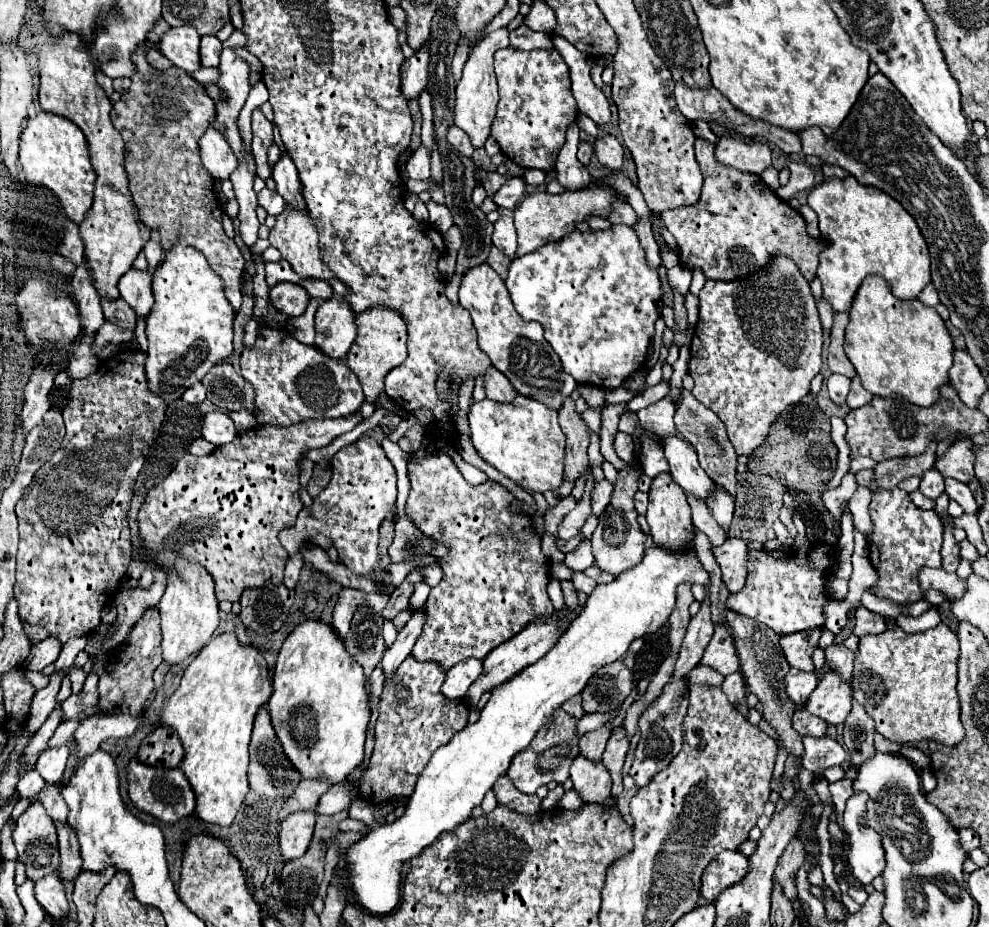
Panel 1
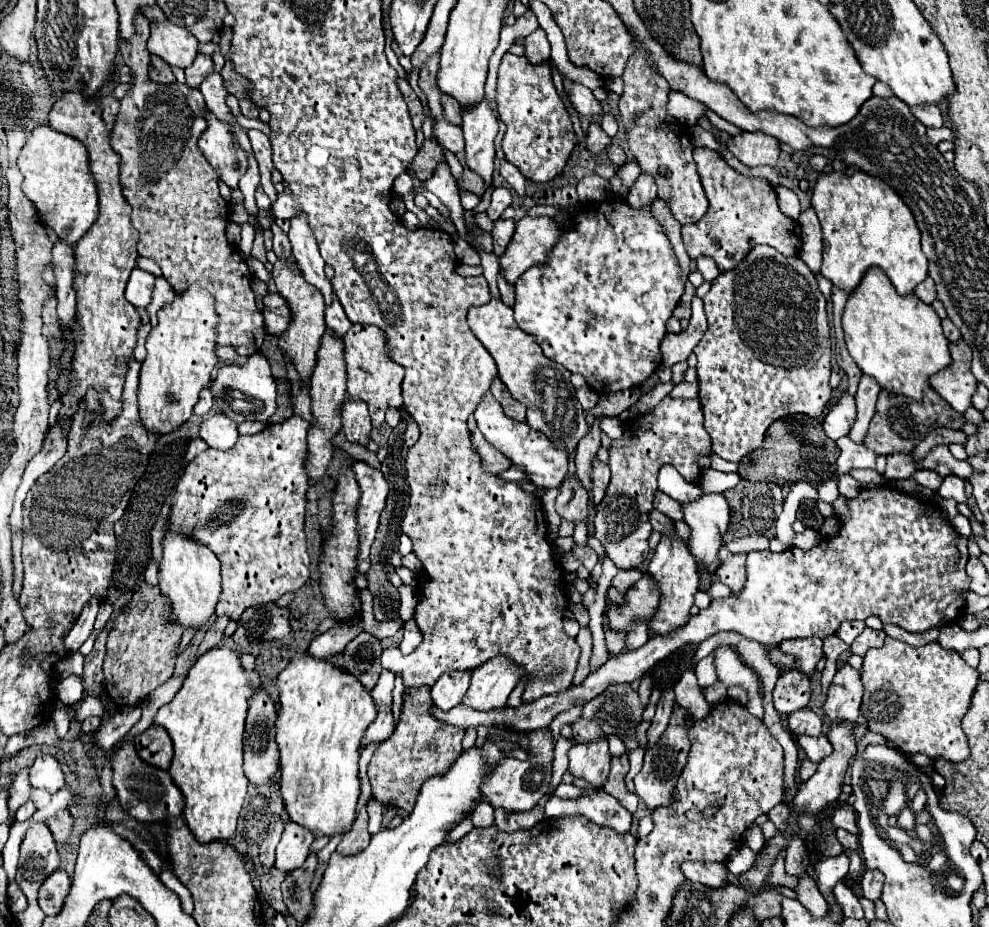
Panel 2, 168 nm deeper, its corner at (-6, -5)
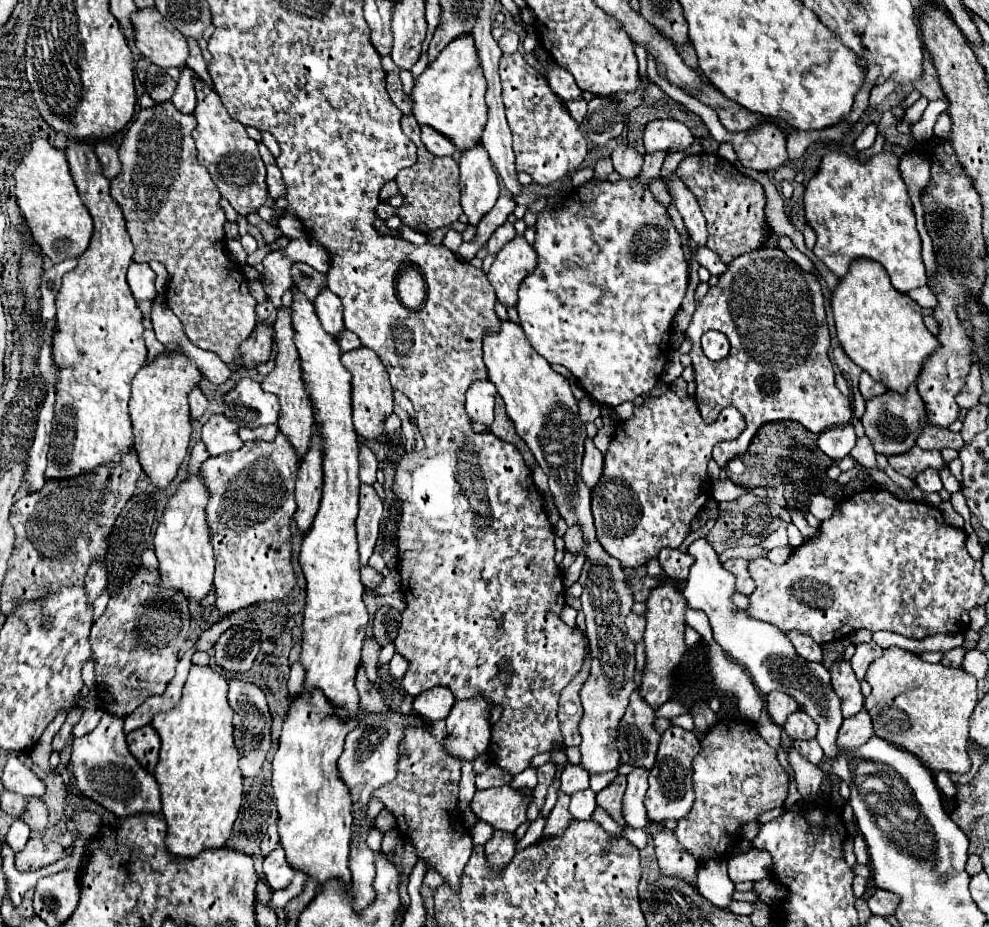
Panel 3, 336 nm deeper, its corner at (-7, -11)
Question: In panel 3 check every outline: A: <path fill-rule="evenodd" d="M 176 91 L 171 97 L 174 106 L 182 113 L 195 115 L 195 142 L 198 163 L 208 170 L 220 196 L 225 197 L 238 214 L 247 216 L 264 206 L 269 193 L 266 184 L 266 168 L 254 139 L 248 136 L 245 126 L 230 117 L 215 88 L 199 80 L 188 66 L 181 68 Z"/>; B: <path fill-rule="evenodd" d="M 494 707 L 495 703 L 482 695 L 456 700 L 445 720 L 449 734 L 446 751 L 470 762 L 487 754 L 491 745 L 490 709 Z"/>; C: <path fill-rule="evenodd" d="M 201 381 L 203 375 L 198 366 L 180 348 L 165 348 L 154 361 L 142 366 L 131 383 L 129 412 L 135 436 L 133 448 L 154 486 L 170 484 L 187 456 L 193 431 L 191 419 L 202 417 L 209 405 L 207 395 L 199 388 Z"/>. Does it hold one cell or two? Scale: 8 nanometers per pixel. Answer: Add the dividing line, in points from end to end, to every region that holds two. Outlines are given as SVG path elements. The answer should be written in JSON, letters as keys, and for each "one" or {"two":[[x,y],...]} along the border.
{"A":{"two":[[198,79],[194,82],[196,102],[193,112]]},"B":"one","C":{"two":[[198,387],[188,394],[189,416],[191,418]]}}

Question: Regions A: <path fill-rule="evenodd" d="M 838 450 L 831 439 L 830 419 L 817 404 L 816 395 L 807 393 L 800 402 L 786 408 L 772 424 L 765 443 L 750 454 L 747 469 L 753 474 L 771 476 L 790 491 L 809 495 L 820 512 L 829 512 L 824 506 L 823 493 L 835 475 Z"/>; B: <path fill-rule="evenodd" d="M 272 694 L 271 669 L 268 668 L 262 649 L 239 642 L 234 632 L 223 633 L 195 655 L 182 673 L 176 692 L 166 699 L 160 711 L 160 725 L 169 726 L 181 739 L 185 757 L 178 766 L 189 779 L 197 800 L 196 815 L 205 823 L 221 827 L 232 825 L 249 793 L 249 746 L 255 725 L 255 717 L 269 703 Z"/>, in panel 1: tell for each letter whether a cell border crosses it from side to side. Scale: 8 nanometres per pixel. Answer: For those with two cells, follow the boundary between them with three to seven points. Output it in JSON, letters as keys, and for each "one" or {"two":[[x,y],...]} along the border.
{"A":"one","B":"one"}

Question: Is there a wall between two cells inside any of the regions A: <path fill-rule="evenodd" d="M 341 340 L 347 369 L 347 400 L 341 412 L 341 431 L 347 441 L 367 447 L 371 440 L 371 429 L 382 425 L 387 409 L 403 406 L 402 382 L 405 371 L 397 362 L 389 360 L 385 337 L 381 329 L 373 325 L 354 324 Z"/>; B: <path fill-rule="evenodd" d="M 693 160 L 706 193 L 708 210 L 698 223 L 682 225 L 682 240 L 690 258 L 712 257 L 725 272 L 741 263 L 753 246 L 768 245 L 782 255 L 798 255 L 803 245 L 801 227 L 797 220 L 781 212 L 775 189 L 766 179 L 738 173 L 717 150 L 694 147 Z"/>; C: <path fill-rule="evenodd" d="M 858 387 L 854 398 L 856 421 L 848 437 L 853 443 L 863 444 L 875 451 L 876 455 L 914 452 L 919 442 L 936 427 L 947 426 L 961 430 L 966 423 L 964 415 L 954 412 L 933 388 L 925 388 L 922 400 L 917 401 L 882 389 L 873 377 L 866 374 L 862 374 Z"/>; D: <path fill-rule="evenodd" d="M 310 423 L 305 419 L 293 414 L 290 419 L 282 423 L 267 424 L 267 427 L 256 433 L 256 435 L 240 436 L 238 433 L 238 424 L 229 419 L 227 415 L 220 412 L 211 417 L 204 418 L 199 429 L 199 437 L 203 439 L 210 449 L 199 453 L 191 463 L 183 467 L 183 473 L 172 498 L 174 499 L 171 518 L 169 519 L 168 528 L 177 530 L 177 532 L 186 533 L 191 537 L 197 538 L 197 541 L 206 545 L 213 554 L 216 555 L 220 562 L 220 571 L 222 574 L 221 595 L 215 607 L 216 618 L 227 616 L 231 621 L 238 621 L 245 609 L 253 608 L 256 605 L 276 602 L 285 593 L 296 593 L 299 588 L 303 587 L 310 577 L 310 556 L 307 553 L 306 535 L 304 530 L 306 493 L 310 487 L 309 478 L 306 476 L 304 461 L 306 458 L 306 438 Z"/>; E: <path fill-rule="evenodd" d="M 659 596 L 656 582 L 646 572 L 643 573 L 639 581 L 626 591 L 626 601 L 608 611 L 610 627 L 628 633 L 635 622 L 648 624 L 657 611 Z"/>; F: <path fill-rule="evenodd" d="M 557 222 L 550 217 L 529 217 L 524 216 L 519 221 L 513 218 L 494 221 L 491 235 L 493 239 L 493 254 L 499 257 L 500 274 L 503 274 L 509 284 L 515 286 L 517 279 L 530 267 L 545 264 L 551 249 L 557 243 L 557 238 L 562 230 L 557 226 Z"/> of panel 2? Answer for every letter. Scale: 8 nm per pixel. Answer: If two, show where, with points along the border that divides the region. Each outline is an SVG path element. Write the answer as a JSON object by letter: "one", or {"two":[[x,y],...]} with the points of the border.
{"A":{"two":[[347,399],[358,400],[366,405],[372,427]]},"B":"one","C":{"two":[[882,389],[878,393],[875,410],[869,421],[863,443]]},"D":{"two":[[240,436],[227,450],[210,448]]},"E":"one","F":{"two":[[516,222],[510,241],[498,256]]}}

